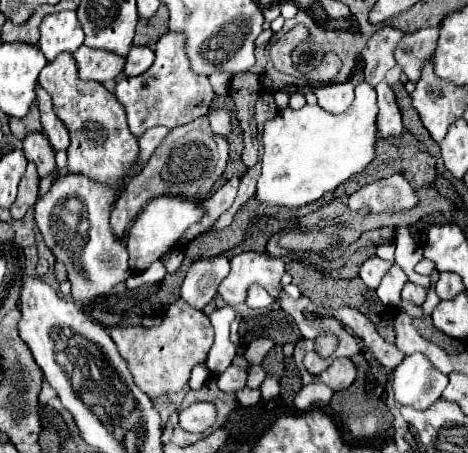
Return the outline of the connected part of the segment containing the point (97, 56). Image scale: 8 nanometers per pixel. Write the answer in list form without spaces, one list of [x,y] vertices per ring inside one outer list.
[[[79,47],[73,53],[75,61],[77,61],[77,69],[81,71],[81,79],[91,79],[91,81],[111,81],[115,79],[123,67],[125,67],[125,57],[115,55],[111,51],[99,51],[99,49],[91,49],[91,47]]]

